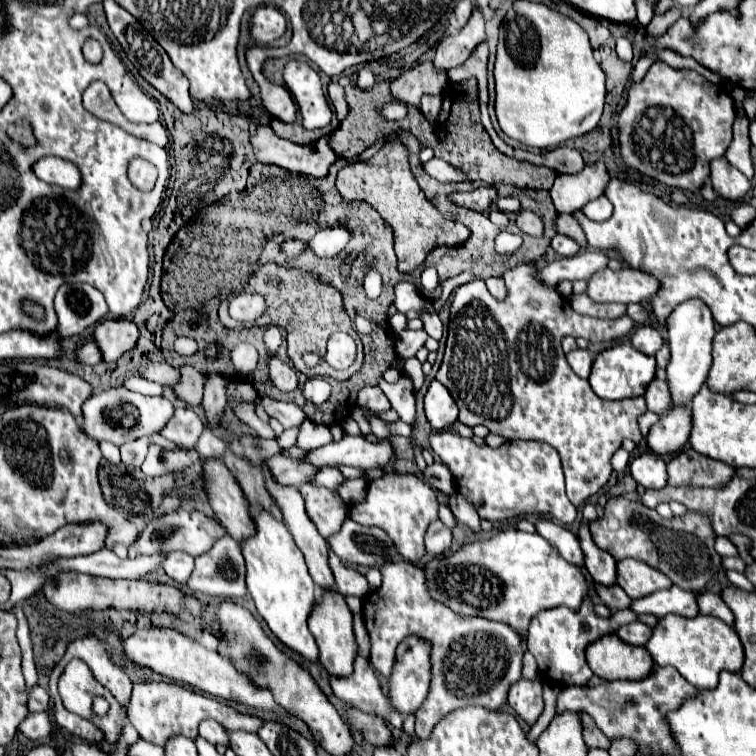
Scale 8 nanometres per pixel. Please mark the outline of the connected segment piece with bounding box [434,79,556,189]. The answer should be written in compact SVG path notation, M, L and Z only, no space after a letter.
M468 79L464 83L450 83L446 87L446 101L450 103L450 107L448 107L448 111L442 113L440 127L448 133L448 137L446 137L446 143L434 145L436 157L450 163L454 169L460 169L470 181L484 181L488 185L508 183L508 185L514 185L520 189L550 189L552 187L552 183L556 179L554 169L538 167L532 163L524 163L524 161L506 157L494 147L490 135L486 133L486 129L480 123L476 79Z

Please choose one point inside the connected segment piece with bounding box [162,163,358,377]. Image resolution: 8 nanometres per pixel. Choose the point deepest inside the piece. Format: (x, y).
(206, 261)

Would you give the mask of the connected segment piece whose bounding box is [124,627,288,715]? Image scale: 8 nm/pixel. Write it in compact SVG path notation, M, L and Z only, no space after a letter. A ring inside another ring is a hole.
M172 627L140 629L124 641L124 649L126 649L126 653L132 661L154 669L156 673L160 673L160 675L164 675L172 681L192 685L192 687L196 687L204 693L210 693L210 695L216 695L216 697L222 697L222 699L230 699L230 701L238 701L242 705L250 705L250 707L256 707L256 709L288 715L282 707L276 707L276 703L274 703L274 699L268 691L254 689L250 679L244 679L246 675L238 673L228 659L218 655L218 651L206 649L198 641L182 635L180 631L176 631Z

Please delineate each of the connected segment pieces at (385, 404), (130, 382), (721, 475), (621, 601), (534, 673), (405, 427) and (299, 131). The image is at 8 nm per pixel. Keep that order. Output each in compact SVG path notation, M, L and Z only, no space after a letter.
M365 387L358 393L356 404L372 411L388 411L390 409L390 401L386 399L386 395L380 391L379 387Z
M142 377L126 379L124 387L132 389L132 391L138 391L138 393L144 393L144 395L164 395L164 387L162 385L158 385L154 381L148 381L148 379L142 379Z
M684 449L668 463L670 485L696 485L696 487L720 487L734 475L734 467L698 455L694 449Z
M614 585L614 587L596 587L596 593L600 595L600 599L604 601L606 607L610 607L612 611L620 611L620 609L628 609L632 605L632 599L624 593L622 587Z
M524 653L524 671L522 671L522 675L526 679L536 679L538 677L538 667L536 667L536 661L532 659L530 653Z
M401 419L396 421L396 423L386 423L386 425L393 436L403 436L406 438L410 438L411 436L410 425L404 423Z
M280 119L270 121L270 127L272 127L274 131L278 131L278 133L282 133L282 137L294 139L294 143L312 143L312 141L316 141L316 139L322 135L320 129L308 131L308 129L304 129L300 123L288 125L288 123L282 123Z

